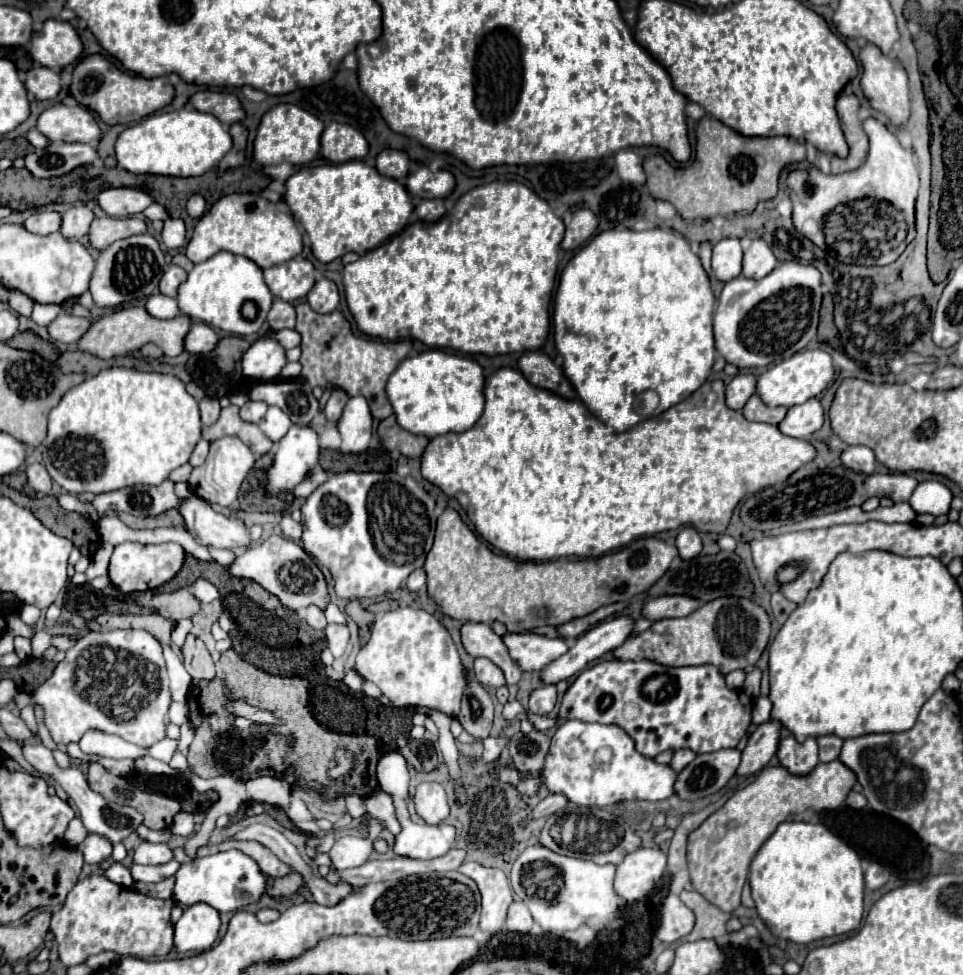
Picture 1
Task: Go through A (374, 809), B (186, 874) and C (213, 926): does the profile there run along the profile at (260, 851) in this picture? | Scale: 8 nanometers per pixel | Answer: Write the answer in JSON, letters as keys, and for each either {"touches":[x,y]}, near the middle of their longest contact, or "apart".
{"A":"apart","B":{"touches":[242,852]},"C":"apart"}

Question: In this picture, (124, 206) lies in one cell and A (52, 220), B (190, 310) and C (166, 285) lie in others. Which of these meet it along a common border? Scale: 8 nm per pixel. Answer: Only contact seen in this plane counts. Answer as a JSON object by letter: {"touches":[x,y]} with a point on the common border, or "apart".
{"A":"apart","B":"apart","C":"apart"}

